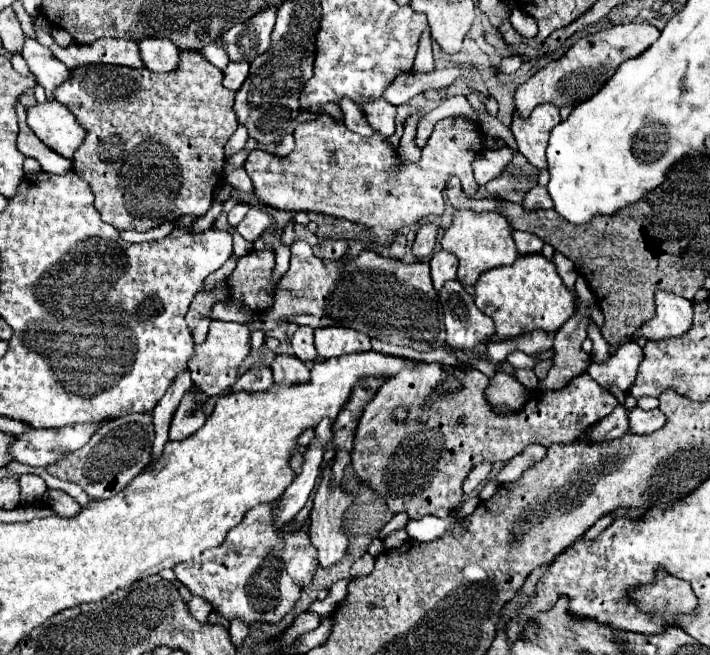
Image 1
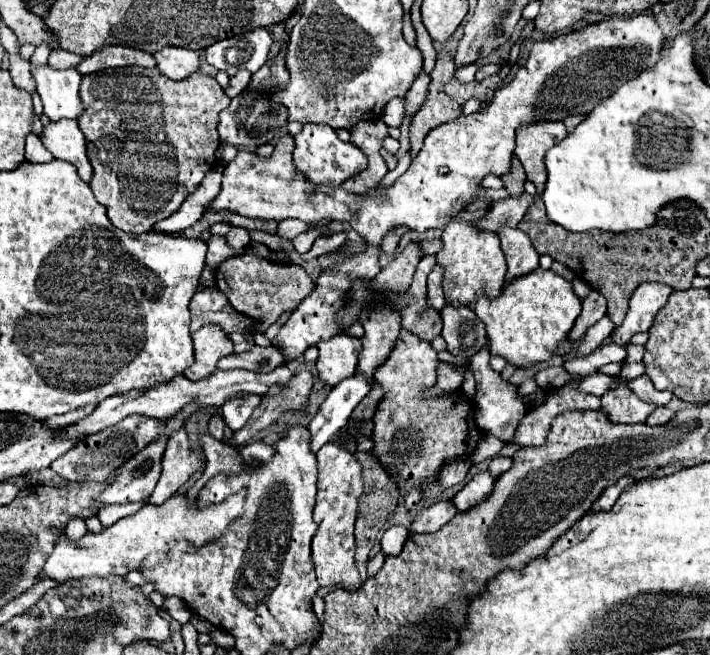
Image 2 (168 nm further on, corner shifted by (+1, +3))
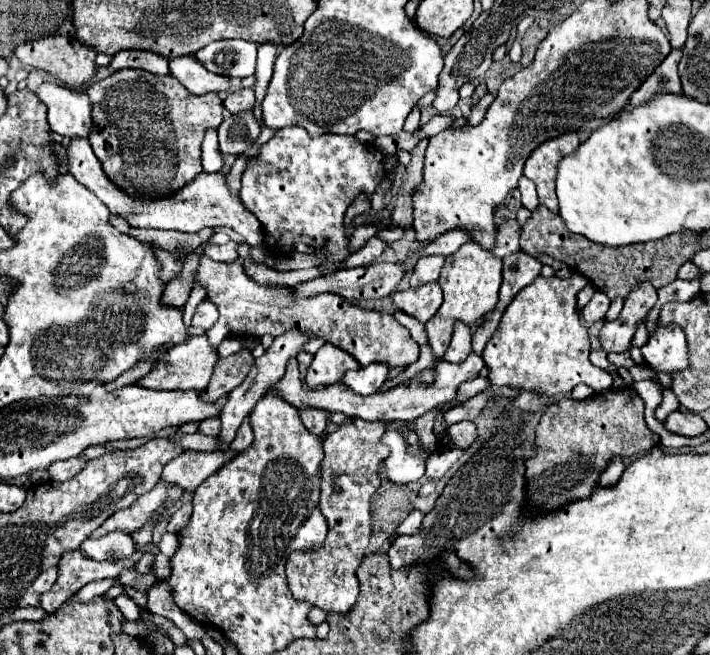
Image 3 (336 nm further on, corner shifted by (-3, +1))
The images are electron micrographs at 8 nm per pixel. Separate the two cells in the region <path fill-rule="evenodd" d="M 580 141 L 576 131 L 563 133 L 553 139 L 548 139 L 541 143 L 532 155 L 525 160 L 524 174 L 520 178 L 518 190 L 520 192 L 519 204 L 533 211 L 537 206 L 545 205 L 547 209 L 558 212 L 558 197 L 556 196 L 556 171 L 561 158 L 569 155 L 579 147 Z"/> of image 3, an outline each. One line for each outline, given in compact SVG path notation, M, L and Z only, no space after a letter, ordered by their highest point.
M576 131L563 133L541 143L525 160L524 174L536 185L538 201L547 209L558 212L556 171L561 158L579 147Z
M525 174L520 178L518 190L520 192L519 204L529 209L529 211L532 212L540 205L536 185Z

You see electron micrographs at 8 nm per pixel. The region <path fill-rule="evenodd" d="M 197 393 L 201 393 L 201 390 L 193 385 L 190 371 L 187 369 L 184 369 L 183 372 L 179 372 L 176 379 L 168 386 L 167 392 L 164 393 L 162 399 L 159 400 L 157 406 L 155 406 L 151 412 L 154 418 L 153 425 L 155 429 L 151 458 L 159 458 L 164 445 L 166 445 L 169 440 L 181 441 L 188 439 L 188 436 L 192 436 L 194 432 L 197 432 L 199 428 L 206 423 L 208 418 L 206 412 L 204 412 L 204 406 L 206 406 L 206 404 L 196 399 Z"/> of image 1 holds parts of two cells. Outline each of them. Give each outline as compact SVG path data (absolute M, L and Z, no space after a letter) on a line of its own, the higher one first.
M184 369L179 372L176 379L172 381L164 393L162 399L159 400L157 406L152 410L151 415L154 418L155 437L151 448L151 458L159 458L163 451L164 445L169 441L170 423L174 412L184 397L184 393L193 387L193 380L190 371Z
M195 385L184 393L184 397L174 412L170 423L169 440L188 439L188 436L192 436L206 423L208 418L204 412L206 404L196 399L197 393L201 393L201 390Z

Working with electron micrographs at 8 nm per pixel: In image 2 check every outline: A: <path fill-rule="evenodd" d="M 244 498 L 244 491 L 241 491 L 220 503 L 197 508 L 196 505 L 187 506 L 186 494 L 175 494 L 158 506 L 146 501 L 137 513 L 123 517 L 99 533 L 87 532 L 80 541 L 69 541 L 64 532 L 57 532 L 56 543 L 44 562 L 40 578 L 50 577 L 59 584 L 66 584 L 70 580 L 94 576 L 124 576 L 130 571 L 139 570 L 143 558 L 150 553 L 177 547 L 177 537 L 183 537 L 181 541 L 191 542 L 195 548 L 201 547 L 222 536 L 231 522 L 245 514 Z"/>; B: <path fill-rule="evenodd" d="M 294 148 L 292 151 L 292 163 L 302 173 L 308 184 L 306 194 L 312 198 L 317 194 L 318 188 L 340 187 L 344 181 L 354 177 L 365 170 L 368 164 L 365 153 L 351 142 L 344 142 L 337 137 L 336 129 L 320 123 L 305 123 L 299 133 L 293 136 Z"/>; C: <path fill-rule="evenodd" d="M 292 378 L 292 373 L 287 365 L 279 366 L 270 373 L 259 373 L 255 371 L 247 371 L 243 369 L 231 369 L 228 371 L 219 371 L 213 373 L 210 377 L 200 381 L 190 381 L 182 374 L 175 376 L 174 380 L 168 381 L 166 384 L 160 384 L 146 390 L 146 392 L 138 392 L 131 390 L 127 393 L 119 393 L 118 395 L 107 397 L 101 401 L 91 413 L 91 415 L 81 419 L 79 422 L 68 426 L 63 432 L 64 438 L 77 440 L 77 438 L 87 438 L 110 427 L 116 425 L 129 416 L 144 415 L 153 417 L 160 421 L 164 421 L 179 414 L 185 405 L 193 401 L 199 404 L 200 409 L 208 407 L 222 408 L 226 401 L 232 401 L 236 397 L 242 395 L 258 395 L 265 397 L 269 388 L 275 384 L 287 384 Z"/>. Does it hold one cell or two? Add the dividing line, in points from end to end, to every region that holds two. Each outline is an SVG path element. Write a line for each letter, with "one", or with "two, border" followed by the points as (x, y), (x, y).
A: one
B: one
C: one

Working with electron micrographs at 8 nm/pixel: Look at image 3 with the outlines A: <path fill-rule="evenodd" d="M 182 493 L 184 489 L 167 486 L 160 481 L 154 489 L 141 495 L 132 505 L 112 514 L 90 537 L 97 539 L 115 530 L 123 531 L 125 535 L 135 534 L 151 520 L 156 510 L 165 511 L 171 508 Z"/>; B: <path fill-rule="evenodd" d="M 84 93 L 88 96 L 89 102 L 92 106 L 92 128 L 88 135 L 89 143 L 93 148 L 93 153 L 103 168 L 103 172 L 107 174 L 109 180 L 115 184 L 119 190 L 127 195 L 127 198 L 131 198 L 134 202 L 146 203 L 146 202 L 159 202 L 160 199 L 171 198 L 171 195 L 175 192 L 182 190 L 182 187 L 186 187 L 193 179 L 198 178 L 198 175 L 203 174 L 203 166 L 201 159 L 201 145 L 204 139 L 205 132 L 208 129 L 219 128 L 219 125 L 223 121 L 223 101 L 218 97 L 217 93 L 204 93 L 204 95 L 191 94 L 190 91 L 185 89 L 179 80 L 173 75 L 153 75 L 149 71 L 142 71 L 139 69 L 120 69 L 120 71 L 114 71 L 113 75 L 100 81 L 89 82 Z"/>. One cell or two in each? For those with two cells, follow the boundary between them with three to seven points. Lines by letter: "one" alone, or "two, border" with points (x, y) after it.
A: one
B: one

